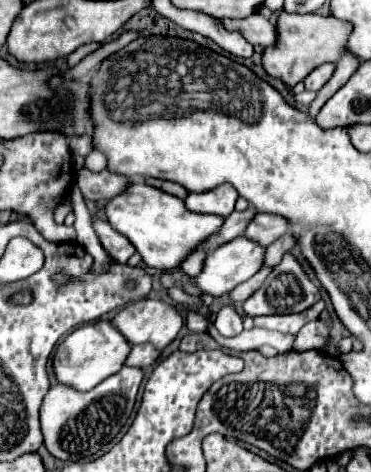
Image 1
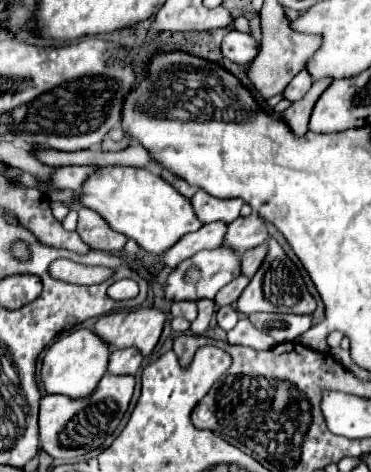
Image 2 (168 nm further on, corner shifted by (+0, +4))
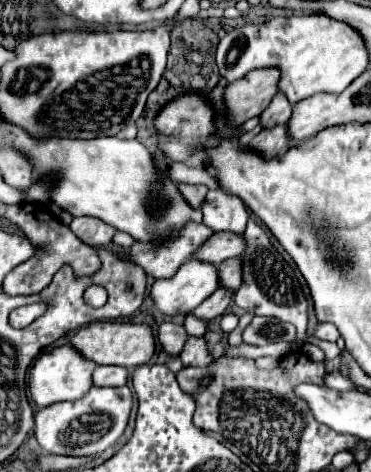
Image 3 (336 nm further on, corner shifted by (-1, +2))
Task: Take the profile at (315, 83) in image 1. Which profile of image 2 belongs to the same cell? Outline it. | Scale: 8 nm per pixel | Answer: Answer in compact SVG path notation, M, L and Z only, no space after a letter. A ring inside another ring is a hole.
M302 70L300 74L296 74L294 78L292 78L292 82L286 86L286 90L282 92L282 96L286 98L286 100L290 100L290 102L296 102L296 100L300 100L306 92L308 92L308 88L312 86L312 78L310 78L310 74L306 72L306 70Z

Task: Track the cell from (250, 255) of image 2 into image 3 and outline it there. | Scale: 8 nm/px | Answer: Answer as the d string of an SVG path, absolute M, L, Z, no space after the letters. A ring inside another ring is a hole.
M231 258L221 262L219 266L219 280L221 286L227 286L229 290L239 290L243 282L243 260L241 258Z

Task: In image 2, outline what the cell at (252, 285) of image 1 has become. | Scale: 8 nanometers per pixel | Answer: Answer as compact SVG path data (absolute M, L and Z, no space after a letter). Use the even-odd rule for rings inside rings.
M238 276L234 278L230 284L226 284L214 298L214 304L220 308L220 306L228 306L228 304L234 304L238 300L238 296L242 294L242 290L246 288L246 284L250 282L250 278L246 276Z

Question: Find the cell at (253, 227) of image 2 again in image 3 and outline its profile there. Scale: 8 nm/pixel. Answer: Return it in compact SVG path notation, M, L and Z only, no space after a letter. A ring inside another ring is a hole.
M215 232L201 248L195 258L211 264L221 264L223 260L237 258L243 254L247 248L247 242L241 234L231 234L231 232Z

